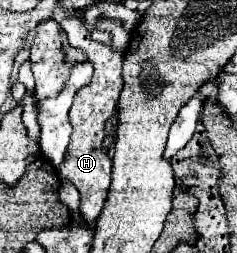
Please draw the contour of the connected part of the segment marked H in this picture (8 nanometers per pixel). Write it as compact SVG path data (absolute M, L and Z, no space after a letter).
M65 17L61 21L63 31L67 33L67 39L71 43L71 47L83 49L87 59L95 65L95 73L93 79L87 87L83 87L81 91L77 91L75 99L73 99L73 107L69 111L69 121L73 125L73 133L71 133L71 143L67 147L65 159L63 163L57 167L57 173L61 179L71 181L79 193L81 193L81 215L83 219L87 219L87 225L95 225L101 209L107 201L107 193L111 187L111 157L107 153L107 149L103 147L103 141L107 137L105 131L105 123L111 119L111 115L117 111L117 101L123 89L123 51L115 51L109 45L101 45L97 41L93 41L89 37L89 29L83 25L83 21L79 17Z

